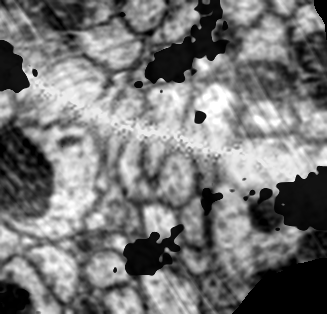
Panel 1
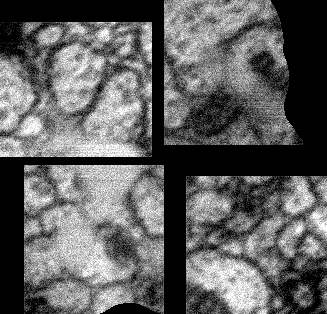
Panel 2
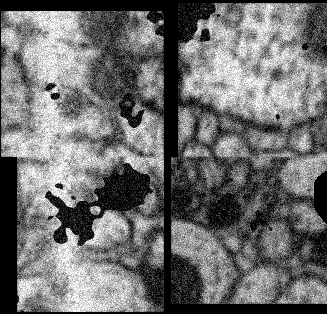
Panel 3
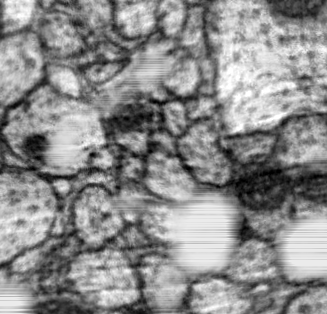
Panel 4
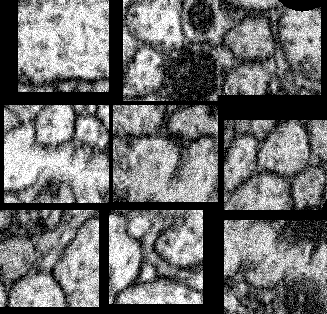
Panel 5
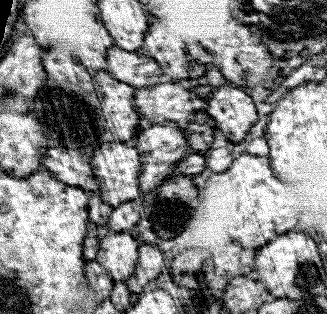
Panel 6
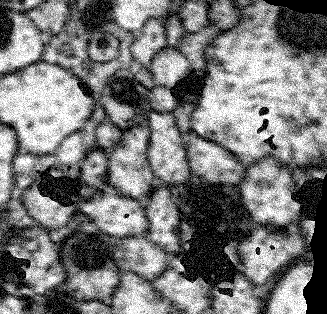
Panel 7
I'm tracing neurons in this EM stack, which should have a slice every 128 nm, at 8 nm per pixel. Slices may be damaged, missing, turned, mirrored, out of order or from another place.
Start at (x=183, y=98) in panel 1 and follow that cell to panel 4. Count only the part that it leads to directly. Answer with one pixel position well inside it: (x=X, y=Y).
(x=169, y=180)

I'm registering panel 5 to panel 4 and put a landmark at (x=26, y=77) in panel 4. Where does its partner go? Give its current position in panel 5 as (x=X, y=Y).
(x=43, y=286)

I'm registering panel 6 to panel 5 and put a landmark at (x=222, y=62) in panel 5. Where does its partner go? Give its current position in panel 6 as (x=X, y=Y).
(x=61, y=56)

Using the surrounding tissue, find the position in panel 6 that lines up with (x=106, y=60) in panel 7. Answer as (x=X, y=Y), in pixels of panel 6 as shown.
(x=190, y=249)

